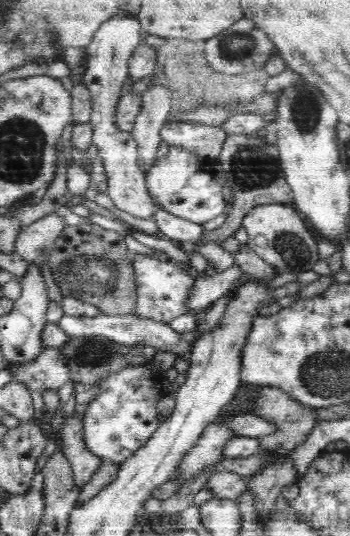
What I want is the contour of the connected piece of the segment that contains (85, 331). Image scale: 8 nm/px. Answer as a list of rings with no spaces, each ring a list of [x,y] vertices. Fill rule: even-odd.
[[[137,311],[127,315],[101,315],[101,317],[75,317],[74,315],[63,314],[58,321],[58,326],[75,339],[103,338],[105,341],[124,345],[125,347],[137,347],[146,345],[155,350],[169,350],[180,354],[189,351],[191,345],[181,339],[181,334],[173,330],[165,320],[155,320],[139,316]]]

